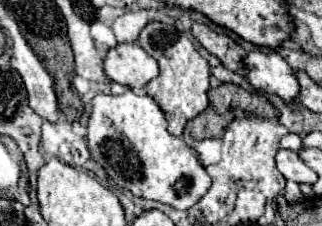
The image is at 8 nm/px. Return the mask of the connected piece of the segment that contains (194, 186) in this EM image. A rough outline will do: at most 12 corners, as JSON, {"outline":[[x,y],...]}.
{"outline":[[96,95],[86,139],[120,189],[188,209],[212,185],[150,95]]}

